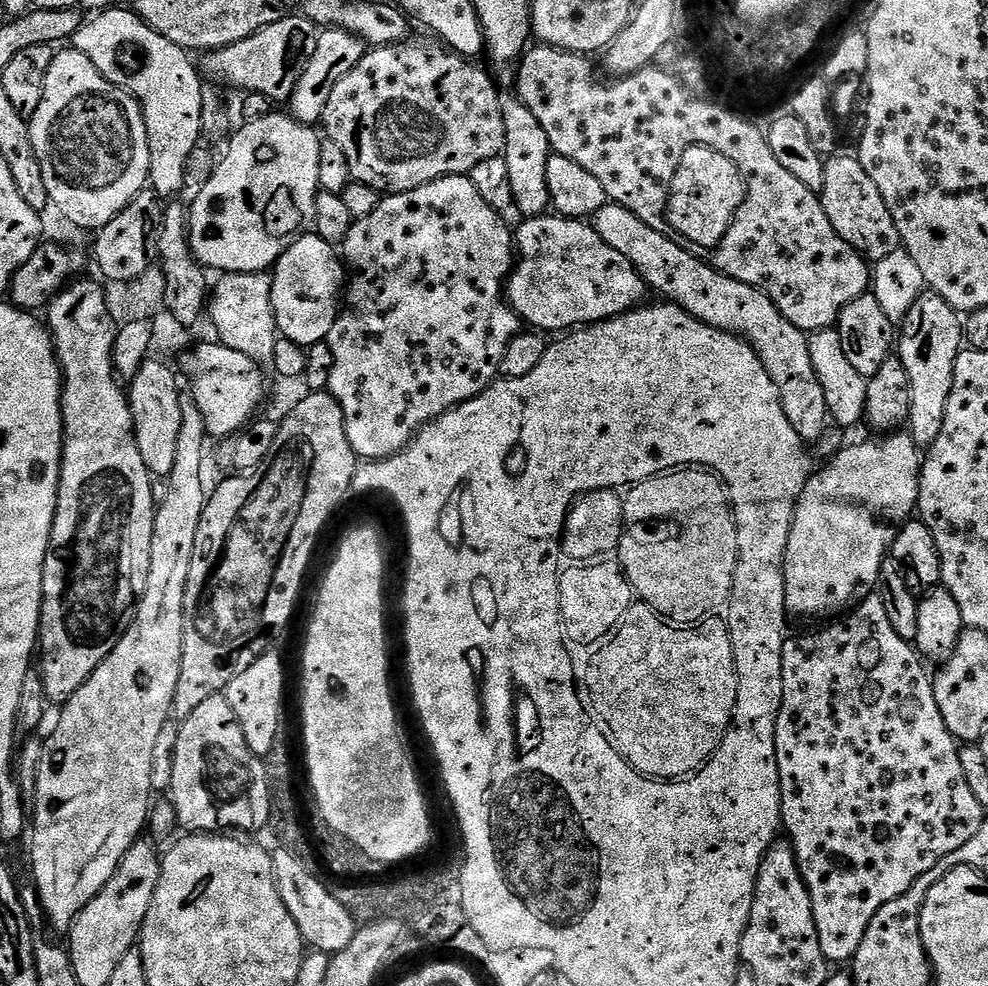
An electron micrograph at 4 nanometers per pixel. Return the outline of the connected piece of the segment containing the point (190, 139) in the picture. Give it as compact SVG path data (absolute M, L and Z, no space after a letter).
M127 7L110 8L93 15L92 20L85 19L80 29L71 38L71 47L86 54L90 62L110 83L128 92L139 102L146 122L146 138L150 146L150 181L151 191L161 198L176 198L184 188L184 175L188 172L188 159L196 152L196 143L202 140L202 92L206 85L202 79L193 57L183 48L174 46L170 38L162 38L146 22L142 22L135 11Z

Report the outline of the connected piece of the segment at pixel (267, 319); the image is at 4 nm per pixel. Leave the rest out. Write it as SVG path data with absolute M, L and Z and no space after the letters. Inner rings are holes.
M265 272L223 273L213 287L208 316L218 334L217 341L245 354L261 366L271 365L280 333L271 304L272 277Z

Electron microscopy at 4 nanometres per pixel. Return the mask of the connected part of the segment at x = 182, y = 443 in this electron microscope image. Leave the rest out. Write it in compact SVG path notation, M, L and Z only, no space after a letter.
M191 394L181 395L182 424L178 433L177 453L174 457L174 468L166 477L168 489L164 496L159 497L156 517L154 518L154 538L150 542L150 574L146 578L144 587L139 593L136 610L132 613L132 621L122 634L118 646L110 650L110 654L90 674L90 678L82 687L74 693L70 699L63 701L60 717L56 720L56 725L52 728L52 733L46 736L44 740L44 749L42 750L42 762L38 762L38 778L36 779L36 803L30 812L30 836L32 832L32 876L37 895L40 897L40 906L49 925L52 924L61 930L67 930L72 927L72 921L91 902L95 896L114 878L114 870L118 870L118 862L134 846L134 842L141 839L143 830L150 820L150 805L152 800L152 767L156 764L156 747L160 744L160 735L164 732L164 727L168 724L168 716L173 715L172 703L174 694L178 686L180 677L180 667L182 666L182 642L184 641L184 603L186 602L186 582L190 574L190 558L194 558L194 538L198 534L198 522L202 522L202 510L206 499L206 488L204 492L204 480L200 475L204 472L204 443L210 440L206 430L206 422L202 418L202 410L198 410L198 402L194 400Z

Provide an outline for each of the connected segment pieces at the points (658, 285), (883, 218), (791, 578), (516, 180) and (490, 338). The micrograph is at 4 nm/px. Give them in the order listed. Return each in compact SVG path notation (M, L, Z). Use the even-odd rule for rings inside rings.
M604 204L602 210L595 214L594 227L606 246L614 246L618 254L630 258L651 291L653 288L661 292L665 301L676 304L703 324L746 341L758 354L762 366L766 366L766 374L770 374L774 386L778 386L782 410L786 410L790 426L794 426L806 442L823 439L830 428L830 413L822 382L811 362L809 337L798 330L798 326L786 322L769 296L754 286L746 286L746 282L738 282L711 268L706 260L694 258L694 254L682 250L678 242L670 242L670 238L666 238L666 234L658 234L658 230L650 230L642 218L617 204Z
M837 154L825 159L822 190L818 195L826 210L826 218L830 218L830 226L834 226L837 234L854 246L865 260L877 262L901 247L898 226L894 226L890 210L886 210L886 201L855 155Z
M897 430L876 439L880 440L864 440L849 448L848 445L841 447L821 472L813 471L809 475L796 503L790 542L786 542L784 585L789 617L805 616L808 620L824 620L827 616L836 618L853 601L859 602L873 595L894 538L917 511L922 452L917 448L912 433Z
M504 94L500 97L502 118L506 126L506 142L503 158L510 169L510 186L512 187L512 202L515 211L521 212L521 217L542 216L549 211L552 199L546 186L546 162L553 155L550 142L546 138L546 130L542 130L542 122L530 114L519 96Z
M467 175L447 176L409 192L385 195L374 214L366 214L366 218L353 223L350 234L342 245L342 256L350 273L350 283L346 288L346 299L339 309L339 316L326 343L334 354L334 370L330 374L327 391L336 399L338 406L342 406L346 438L350 438L350 446L356 451L357 457L375 462L384 460L387 456L395 456L407 448L416 433L422 431L431 420L437 420L451 408L457 408L462 402L482 394L501 375L500 367L506 354L506 346L510 346L513 338L522 331L522 321L506 299L506 281L512 275L514 267L514 232L511 227L508 229L504 220L507 219L501 213L486 206L482 194L478 194L474 187L471 175Z

